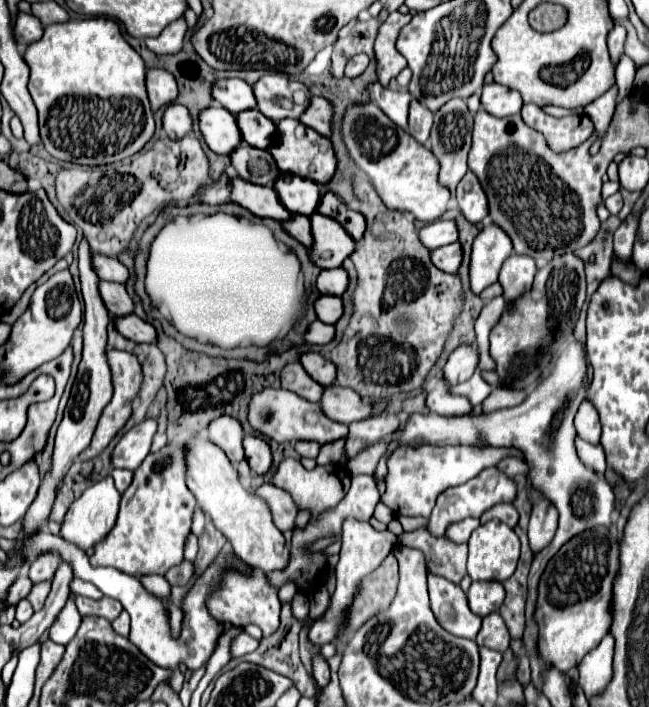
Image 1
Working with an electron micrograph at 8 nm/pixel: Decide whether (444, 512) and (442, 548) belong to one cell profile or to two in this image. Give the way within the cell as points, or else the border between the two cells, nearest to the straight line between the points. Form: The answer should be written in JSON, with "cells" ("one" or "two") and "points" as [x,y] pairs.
{"cells":"two","points":[[427,526],[428,530],[434,536],[445,535]]}

